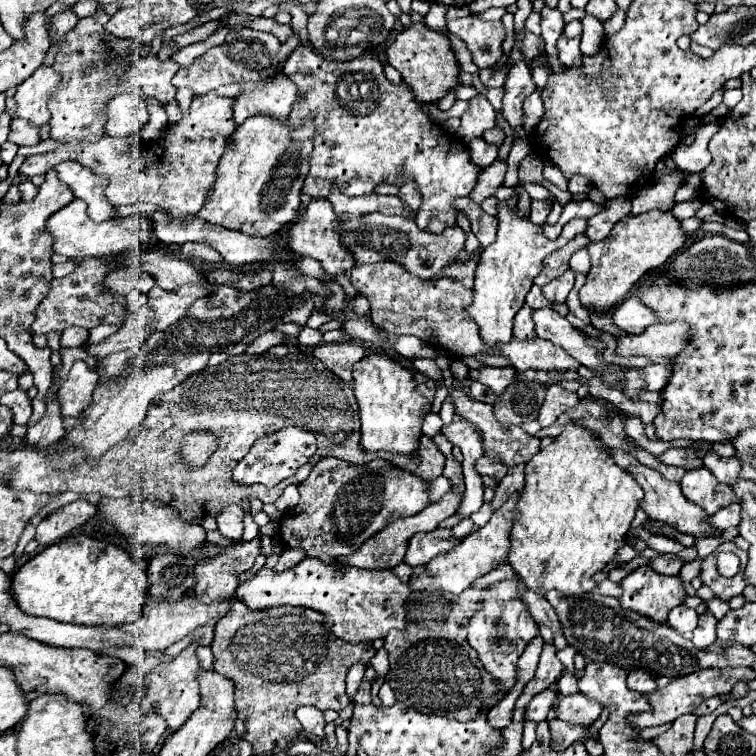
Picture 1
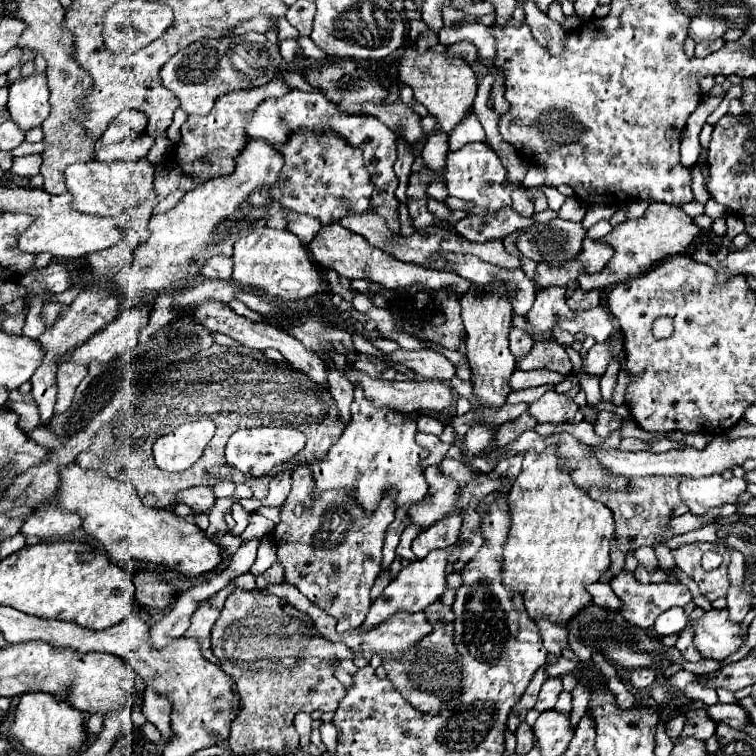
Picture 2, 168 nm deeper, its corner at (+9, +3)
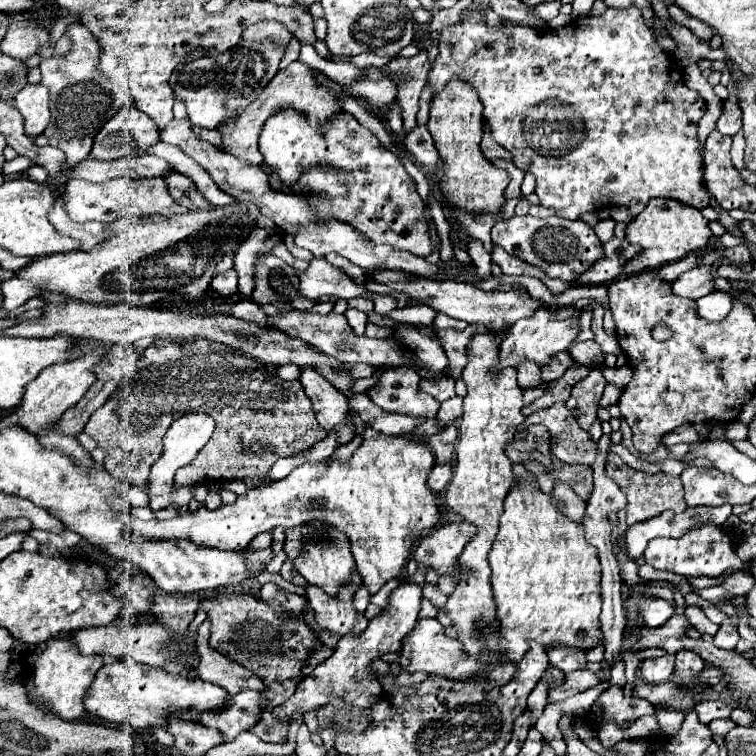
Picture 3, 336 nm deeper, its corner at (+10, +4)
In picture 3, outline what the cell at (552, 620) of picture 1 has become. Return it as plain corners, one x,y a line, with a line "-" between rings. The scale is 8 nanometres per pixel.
555,646
555,648
549,648
549,664
567,674
573,670
585,670
587,658
585,658
585,652
579,652
575,648

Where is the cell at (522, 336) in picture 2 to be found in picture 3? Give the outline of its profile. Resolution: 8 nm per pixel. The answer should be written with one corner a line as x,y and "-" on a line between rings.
523,360
521,368
517,370
517,382
523,390
529,390
529,388
535,388
539,384
543,384
541,380
541,368
537,368
535,364

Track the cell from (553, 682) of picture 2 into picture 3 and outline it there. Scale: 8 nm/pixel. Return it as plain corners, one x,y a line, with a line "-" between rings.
583,670
583,672
571,672
567,674
567,680
565,684
559,686
559,692
551,690
549,694
549,702
559,702
559,700
565,700
565,698
571,698
579,692
585,692
587,688
593,688
601,684
601,678
589,670

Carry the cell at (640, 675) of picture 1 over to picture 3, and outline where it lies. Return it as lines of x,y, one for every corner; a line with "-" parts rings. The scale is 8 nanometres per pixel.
665,654
661,658
649,658
645,662
641,662
641,676
647,680
647,682
653,682
653,684
663,684
663,682
669,682
671,676
673,676
673,666
675,666
675,656
671,654

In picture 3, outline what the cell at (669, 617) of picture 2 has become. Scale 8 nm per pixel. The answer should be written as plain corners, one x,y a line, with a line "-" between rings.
643,594
643,600
641,600
641,606
639,606
639,616
643,618
643,622
647,626
661,626
663,622
667,622
671,616
673,616
673,608
667,600
663,598
655,598
655,596
649,596
649,594

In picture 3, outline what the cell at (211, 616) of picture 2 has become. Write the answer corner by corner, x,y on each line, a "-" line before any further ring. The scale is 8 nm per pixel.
203,622
197,630
195,648
197,648
199,658
201,658
197,674
201,680
213,682
213,684
225,688
229,694
237,694
243,688
243,680
251,678
253,674
239,664
231,664
229,658
225,658
217,650
213,650
207,642
209,630
211,630
209,622

